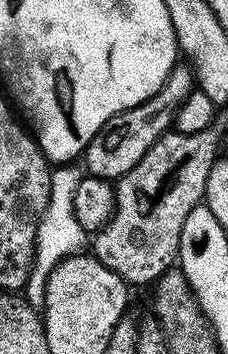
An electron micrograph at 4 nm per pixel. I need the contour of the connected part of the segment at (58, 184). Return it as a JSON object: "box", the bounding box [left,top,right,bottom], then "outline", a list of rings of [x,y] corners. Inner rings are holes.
{"box":[24,163,89,307],"outline":[[[75,163],[60,164],[56,166],[50,177],[49,202],[38,223],[38,235],[35,238],[35,259],[31,266],[31,273],[24,288],[24,296],[36,307],[42,306],[44,293],[47,291],[48,277],[52,269],[61,260],[82,252],[86,247],[85,241],[89,239],[88,232],[81,229],[80,222],[73,213],[73,198],[77,193],[77,186],[85,177],[84,170]]]}

